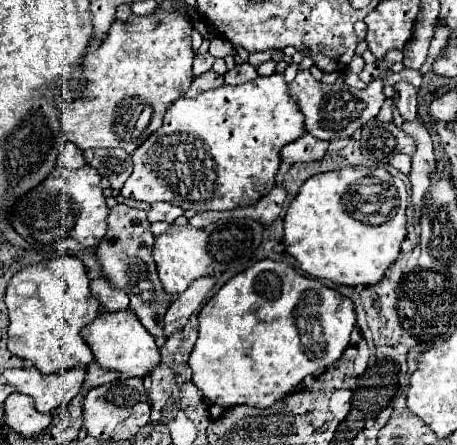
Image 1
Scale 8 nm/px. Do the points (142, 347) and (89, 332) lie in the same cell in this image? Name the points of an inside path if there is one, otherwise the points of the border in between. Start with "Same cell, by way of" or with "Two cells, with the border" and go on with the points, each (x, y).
Same cell, by way of (117, 333)

